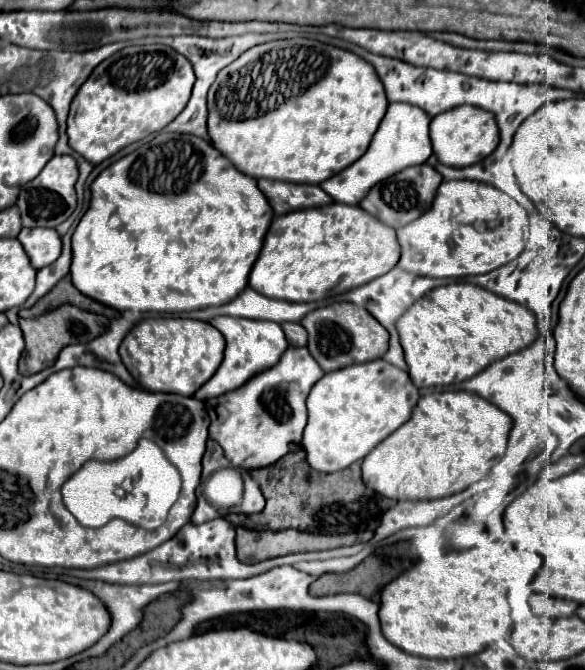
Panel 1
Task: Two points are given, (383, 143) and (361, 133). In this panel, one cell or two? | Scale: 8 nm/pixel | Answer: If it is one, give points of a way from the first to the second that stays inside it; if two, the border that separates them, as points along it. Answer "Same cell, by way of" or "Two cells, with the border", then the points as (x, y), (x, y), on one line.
Two cells, with the border (319, 185), (323, 181), (334, 177), (337, 173), (343, 172), (343, 169), (353, 165), (355, 161), (358, 161), (367, 152), (390, 102)

